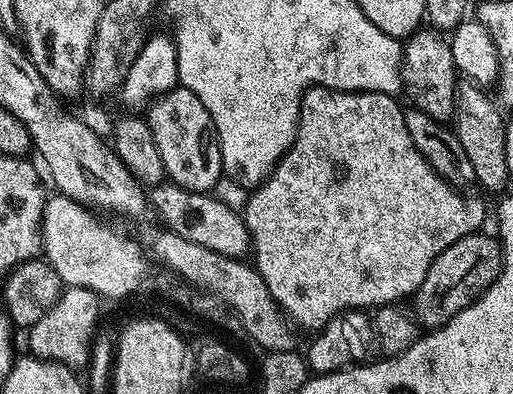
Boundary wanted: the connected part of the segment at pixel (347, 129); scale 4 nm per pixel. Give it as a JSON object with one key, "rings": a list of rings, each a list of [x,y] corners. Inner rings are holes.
{"rings":[[[315,85],[303,95],[301,114],[297,120],[297,138],[291,148],[283,154],[277,168],[262,185],[256,186],[243,208],[245,226],[251,242],[251,261],[259,271],[263,283],[267,283],[267,291],[275,299],[277,306],[294,326],[302,325],[312,331],[324,330],[331,318],[344,314],[346,309],[368,310],[368,305],[380,307],[392,305],[402,299],[412,298],[423,283],[431,263],[451,243],[463,239],[463,235],[471,235],[482,228],[485,221],[485,205],[477,197],[464,197],[464,192],[446,183],[441,176],[419,155],[419,147],[411,143],[411,135],[407,131],[405,109],[397,102],[396,96],[387,93],[359,93],[344,89],[324,89]]]}

